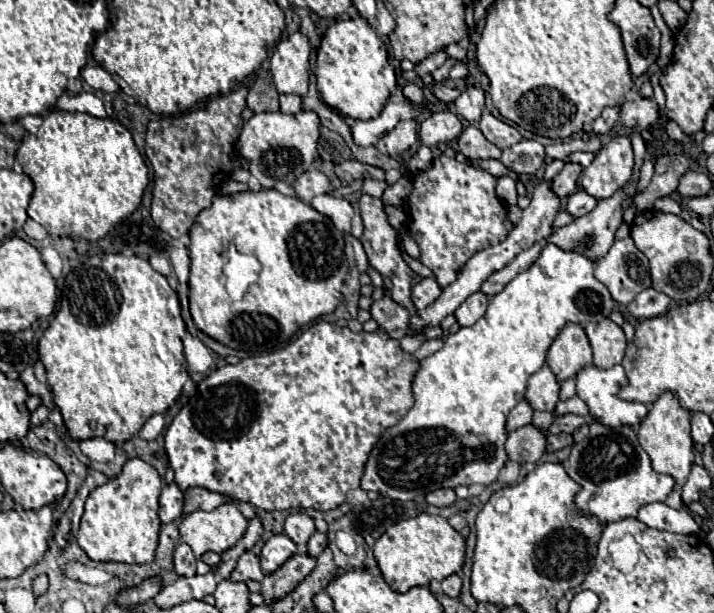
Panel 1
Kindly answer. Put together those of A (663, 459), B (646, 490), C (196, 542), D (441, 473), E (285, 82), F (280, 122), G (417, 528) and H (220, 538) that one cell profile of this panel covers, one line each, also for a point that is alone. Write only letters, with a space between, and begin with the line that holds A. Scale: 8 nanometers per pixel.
A
B
C H
D
E
F
G

